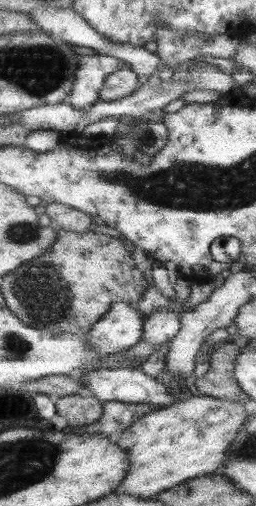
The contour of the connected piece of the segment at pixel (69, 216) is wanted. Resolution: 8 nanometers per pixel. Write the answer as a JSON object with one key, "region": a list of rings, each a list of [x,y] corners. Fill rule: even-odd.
{"region":[[[45,203],[48,217],[53,225],[62,226],[65,230],[71,230],[76,233],[86,233],[97,229],[93,223],[93,218],[86,212],[81,212],[67,206],[65,203]]]}

